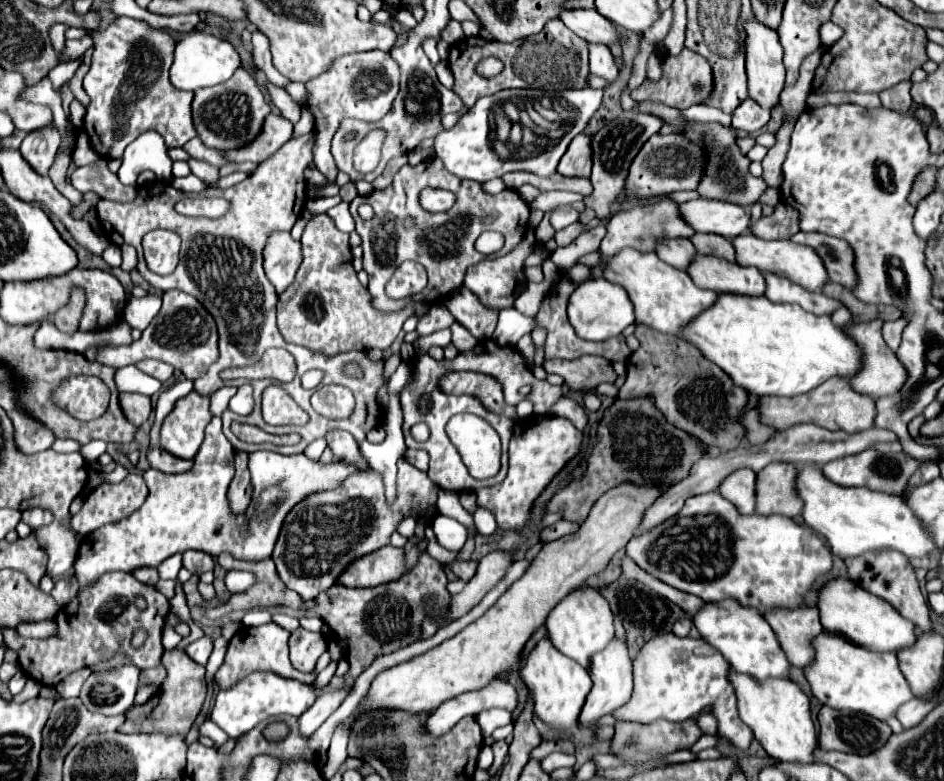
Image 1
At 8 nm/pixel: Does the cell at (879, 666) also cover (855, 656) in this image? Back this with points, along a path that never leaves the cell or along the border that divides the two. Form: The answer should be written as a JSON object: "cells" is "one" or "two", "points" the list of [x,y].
{"cells":"one","points":[[867,661]]}

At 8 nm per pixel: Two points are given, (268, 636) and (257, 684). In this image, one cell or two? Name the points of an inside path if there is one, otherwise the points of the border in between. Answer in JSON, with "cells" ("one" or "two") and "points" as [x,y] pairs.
{"cells":"two","points":[[221,689],[231,688],[239,680],[253,675],[253,672],[273,672],[274,675],[299,680],[299,682],[304,682],[308,685],[314,681]]}

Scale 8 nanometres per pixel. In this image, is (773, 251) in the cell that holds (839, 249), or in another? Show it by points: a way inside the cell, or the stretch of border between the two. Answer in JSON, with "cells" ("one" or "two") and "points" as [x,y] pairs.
{"cells":"two","points":[[792,239],[793,242],[810,246],[817,252],[820,259],[824,261],[828,281]]}

